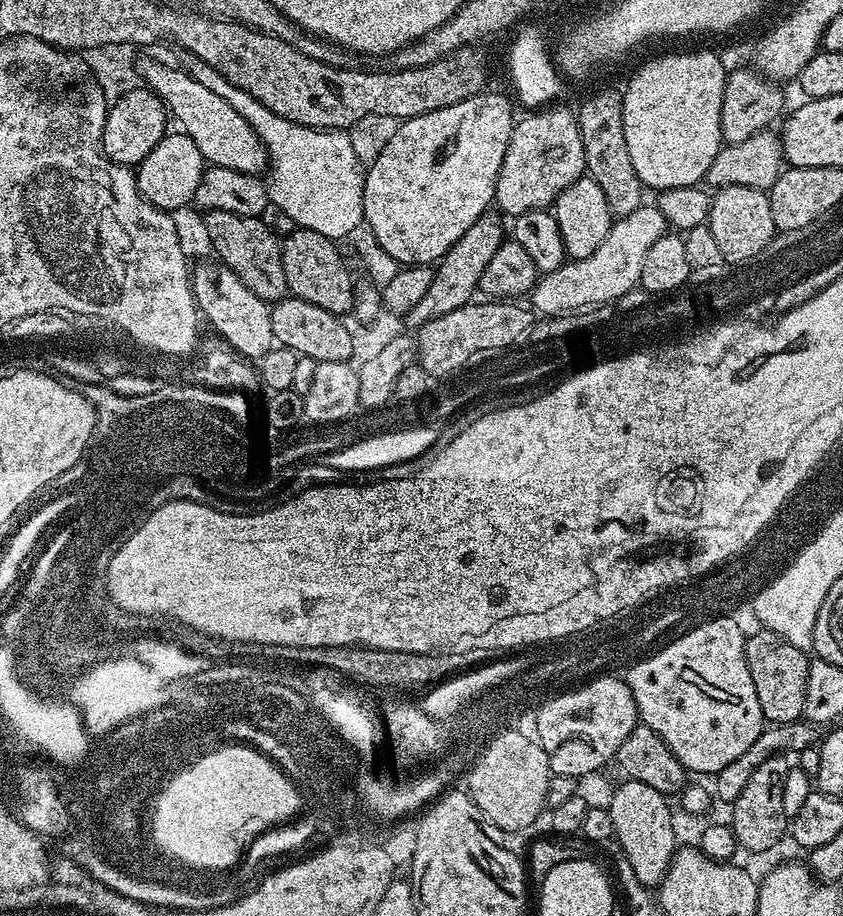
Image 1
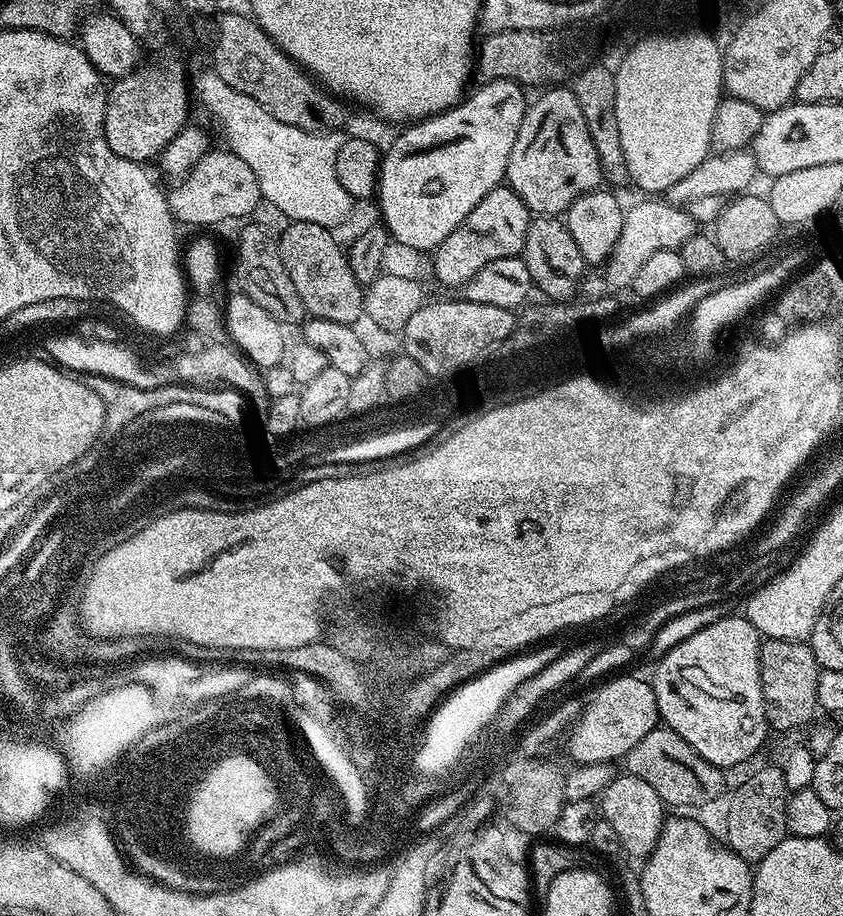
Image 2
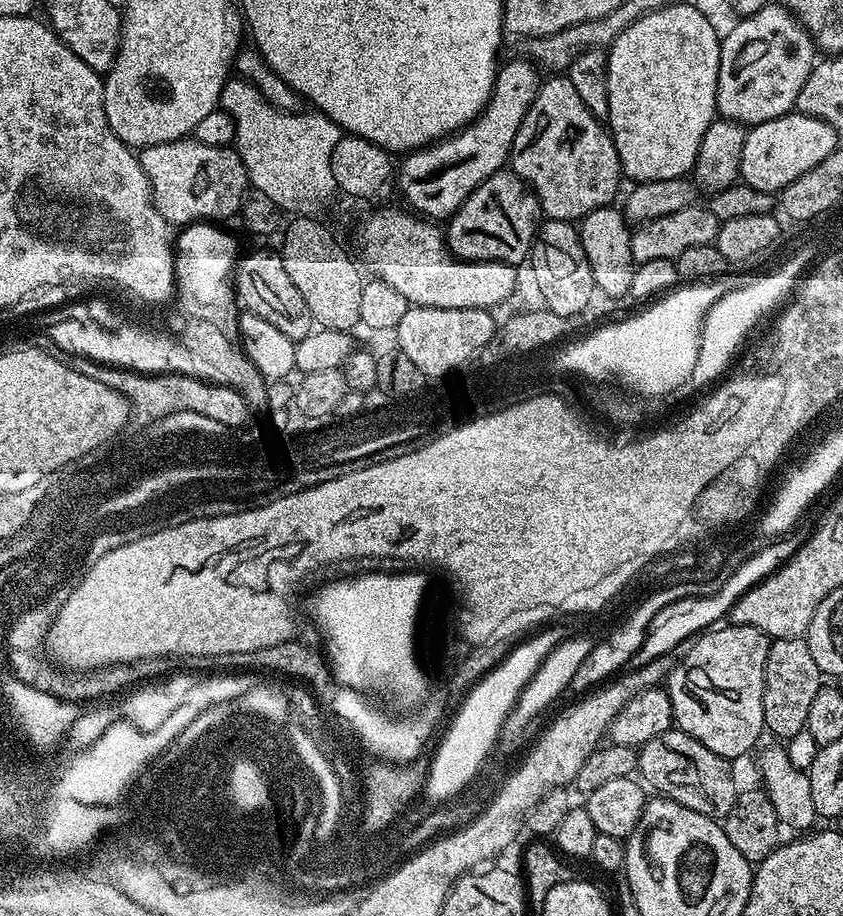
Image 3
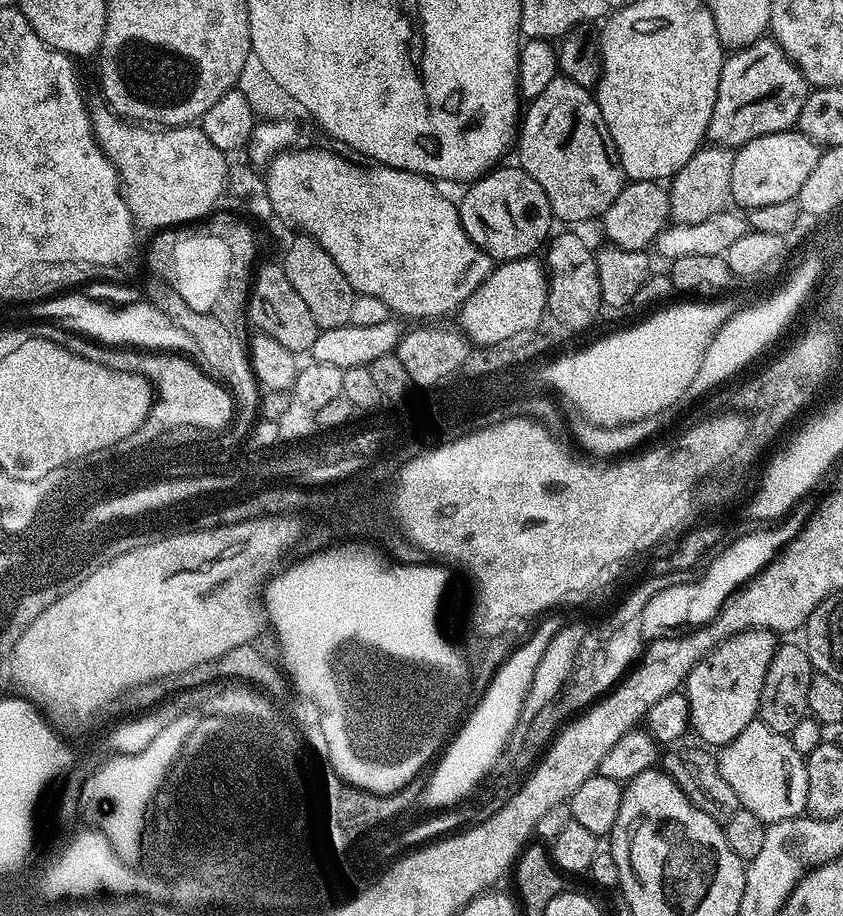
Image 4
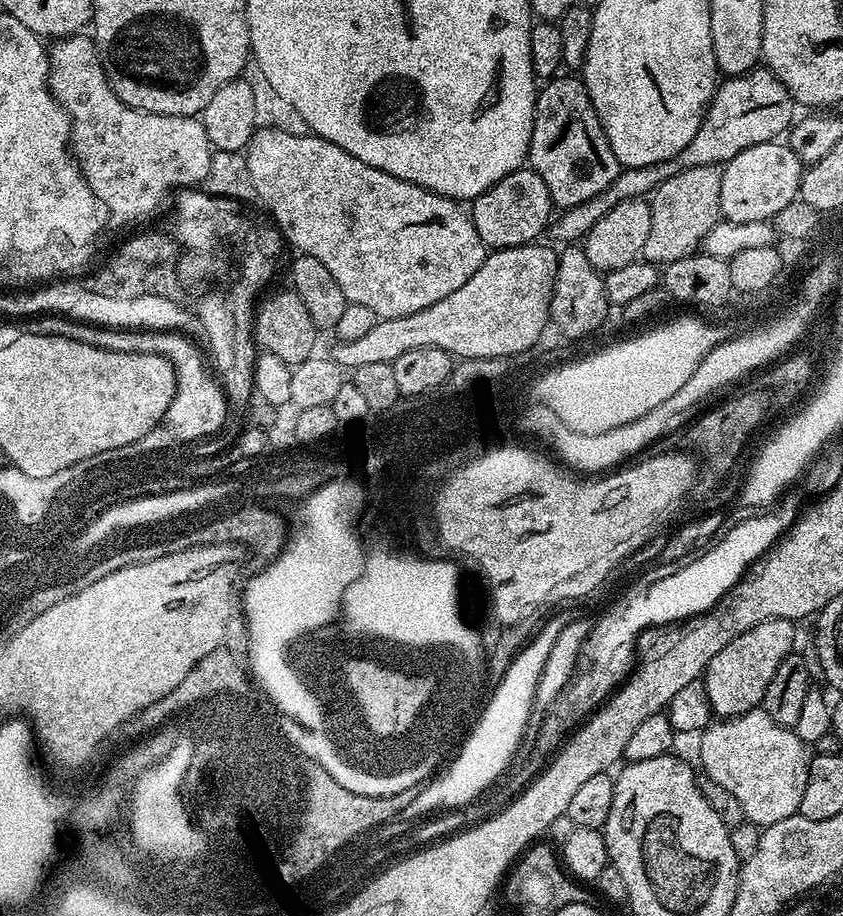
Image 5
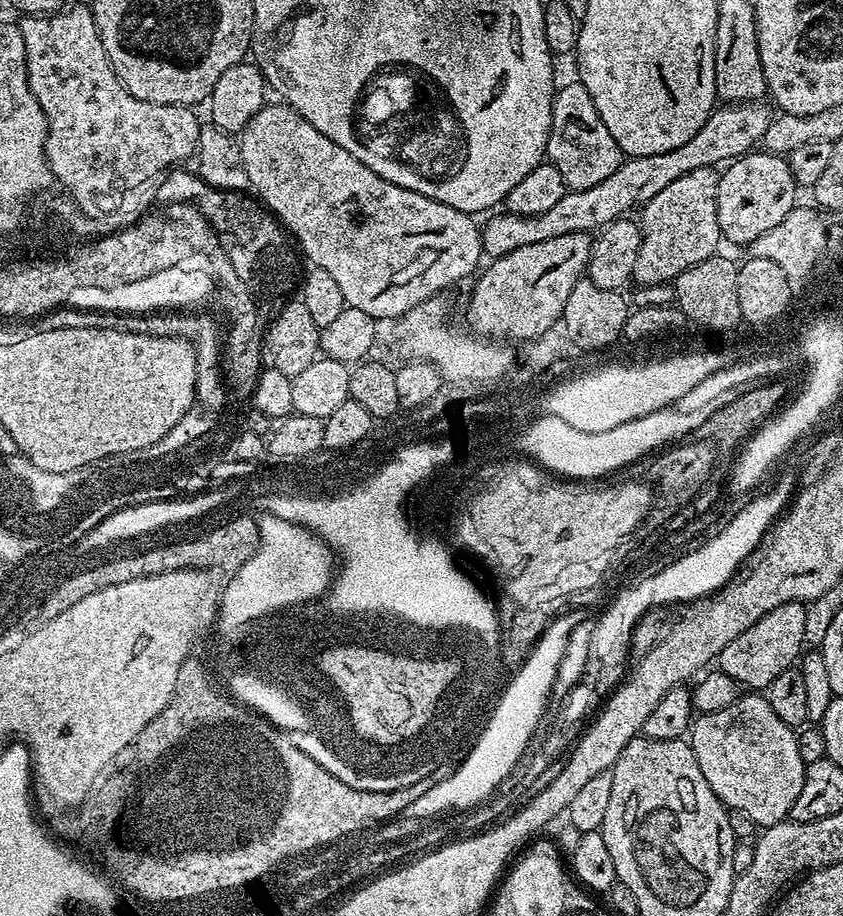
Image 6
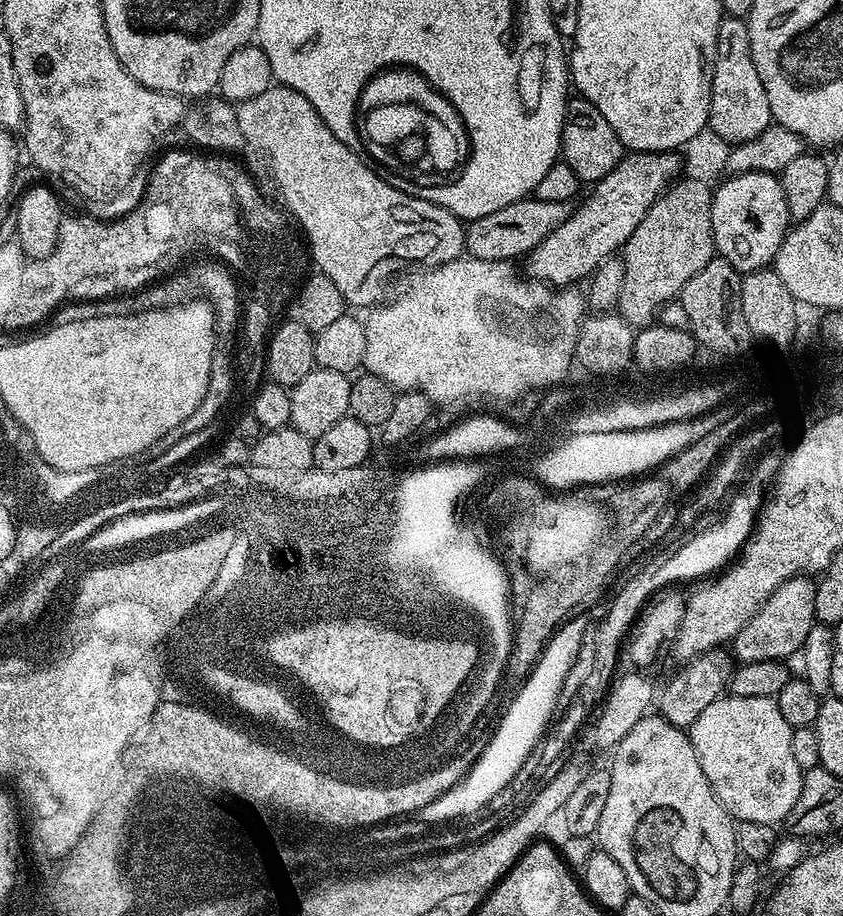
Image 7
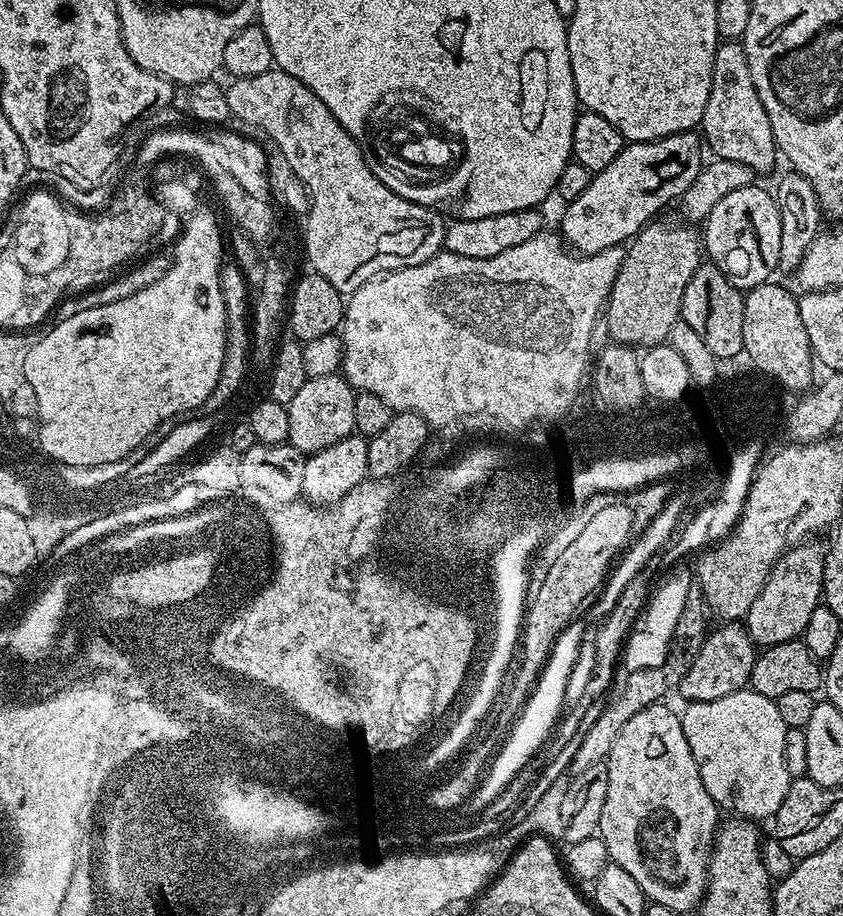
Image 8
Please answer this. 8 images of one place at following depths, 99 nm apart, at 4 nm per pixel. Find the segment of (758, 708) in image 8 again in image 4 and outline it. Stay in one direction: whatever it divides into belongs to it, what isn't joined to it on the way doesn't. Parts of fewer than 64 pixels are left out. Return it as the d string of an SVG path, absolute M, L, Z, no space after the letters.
M760 719L753 720L738 738L723 745L718 752L722 778L740 799L740 808L770 825L805 815L808 807L808 766L805 757L794 750L785 733L770 730Z

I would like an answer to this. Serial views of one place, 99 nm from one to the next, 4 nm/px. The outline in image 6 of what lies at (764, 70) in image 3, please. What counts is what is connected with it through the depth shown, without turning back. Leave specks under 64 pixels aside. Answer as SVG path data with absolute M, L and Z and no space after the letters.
M764 102L717 107L708 115L707 122L700 127L698 134L690 138L690 142L666 154L633 156L625 159L620 169L610 174L610 178L605 178L601 184L590 190L565 191L562 202L558 202L543 214L515 216L513 212L504 210L501 211L501 216L489 215L487 217L489 220L483 221L480 230L480 241L484 247L483 255L488 258L505 256L510 254L510 250L519 250L522 246L534 246L538 242L550 242L550 238L562 238L562 234L571 232L595 233L597 230L604 229L607 224L627 217L631 213L628 212L631 208L639 209L648 204L650 198L654 198L654 194L666 190L666 186L670 186L670 182L675 182L677 178L682 178L682 174L690 174L690 170L699 168L716 168L725 162L748 155L761 143L766 126L770 126L774 118L773 109L769 108L764 105Z

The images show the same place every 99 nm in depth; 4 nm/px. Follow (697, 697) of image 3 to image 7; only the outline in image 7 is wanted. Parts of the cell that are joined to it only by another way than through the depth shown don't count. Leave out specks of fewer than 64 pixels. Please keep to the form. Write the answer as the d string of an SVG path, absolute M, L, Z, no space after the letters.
M795 576L774 594L738 630L738 634L730 642L730 652L740 664L749 664L750 662L770 662L771 660L787 661L787 656L795 657L801 651L806 642L806 634L810 634L813 624L817 623L816 611L814 610L814 598L816 597L817 581L808 576Z

